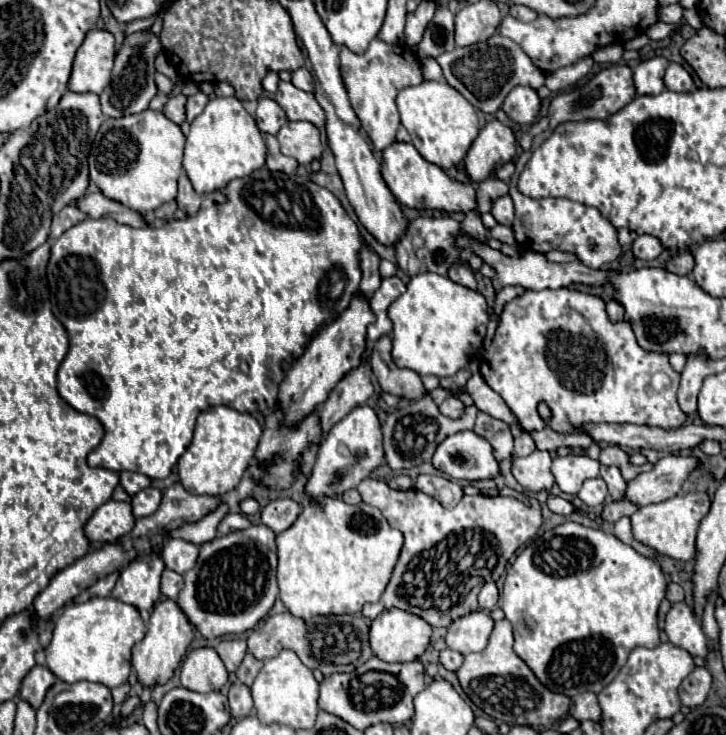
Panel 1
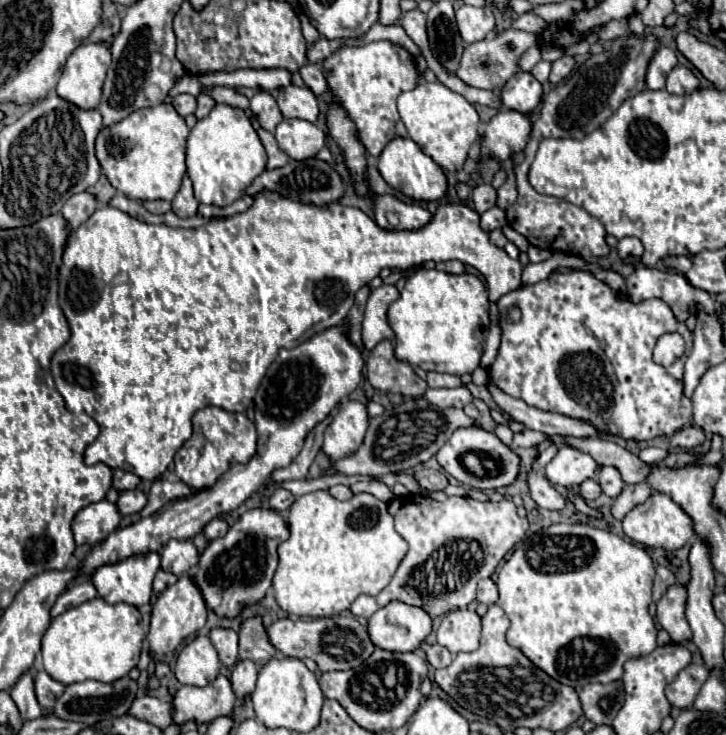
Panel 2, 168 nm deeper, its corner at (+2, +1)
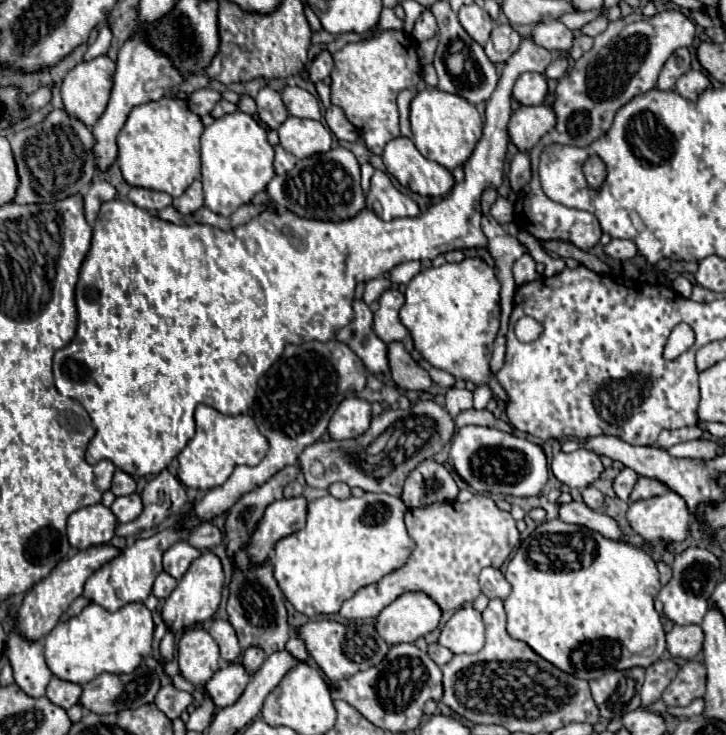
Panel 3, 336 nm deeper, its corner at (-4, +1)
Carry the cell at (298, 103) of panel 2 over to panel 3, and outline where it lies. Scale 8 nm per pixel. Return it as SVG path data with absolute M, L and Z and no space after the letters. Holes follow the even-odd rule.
M285 86L281 96L283 96L283 102L291 116L321 120L319 100L313 94L309 94L307 90L303 90L299 86Z

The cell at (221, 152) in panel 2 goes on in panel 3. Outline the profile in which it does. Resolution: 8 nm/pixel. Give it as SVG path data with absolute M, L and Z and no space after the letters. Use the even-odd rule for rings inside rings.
M235 112L215 120L201 136L201 166L205 206L221 216L231 216L239 206L249 204L253 196L267 188L275 176L273 146L267 142L267 130L249 114Z

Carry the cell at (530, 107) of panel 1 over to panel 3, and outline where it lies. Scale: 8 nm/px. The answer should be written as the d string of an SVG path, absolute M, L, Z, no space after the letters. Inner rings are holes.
M523 72L513 88L513 98L523 106L543 104L547 94L547 76L539 72Z

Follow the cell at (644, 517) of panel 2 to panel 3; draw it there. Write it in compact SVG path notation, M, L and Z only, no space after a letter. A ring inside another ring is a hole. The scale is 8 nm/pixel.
M669 490L663 496L629 504L627 520L631 528L645 540L681 542L687 538L691 514L685 500L677 492Z

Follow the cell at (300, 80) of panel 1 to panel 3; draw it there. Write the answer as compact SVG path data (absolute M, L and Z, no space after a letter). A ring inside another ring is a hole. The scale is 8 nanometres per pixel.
M321 50L321 54L313 60L311 64L311 70L309 70L309 76L311 76L311 82L319 82L323 78L327 78L333 70L333 58L329 54L329 50Z

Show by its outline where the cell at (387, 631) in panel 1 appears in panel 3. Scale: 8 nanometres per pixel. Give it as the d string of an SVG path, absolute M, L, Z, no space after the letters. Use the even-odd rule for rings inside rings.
M405 592L397 596L377 616L377 632L389 644L415 642L437 628L441 608L425 592Z

